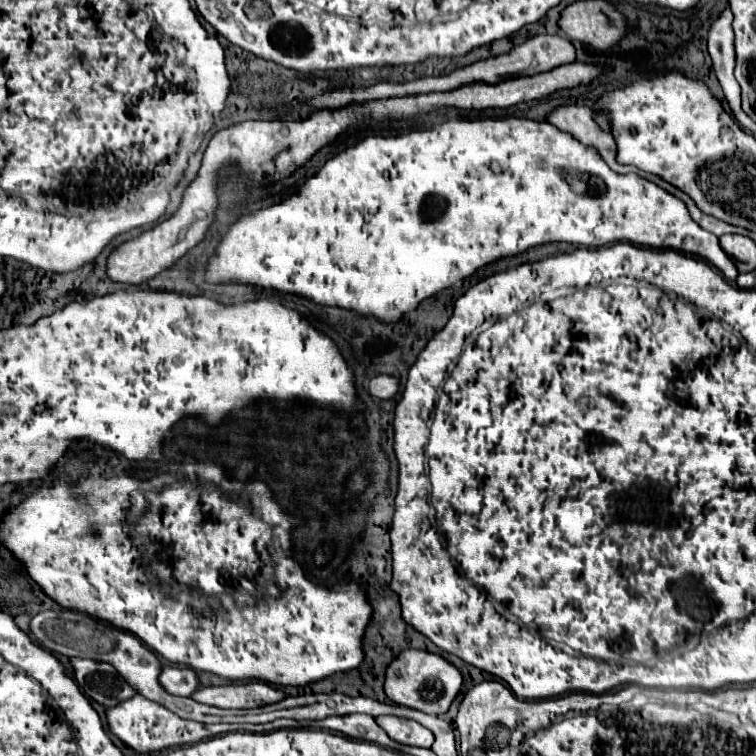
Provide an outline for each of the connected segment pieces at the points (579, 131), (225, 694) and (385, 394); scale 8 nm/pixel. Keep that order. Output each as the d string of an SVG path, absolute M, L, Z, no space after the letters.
M561 105L561 107L555 107L551 113L547 113L545 121L555 125L559 131L573 135L583 145L595 147L595 151L601 155L601 159L615 173L633 173L633 167L617 165L613 137L611 137L611 133L605 133L595 123L589 107L583 107L583 105Z
M245 683L245 685L223 685L223 687L201 687L191 699L203 705L213 705L221 709L251 709L267 703L277 703L285 697L279 689L269 689L269 685Z
M377 375L369 381L369 387L367 387L369 395L371 397L377 397L377 399L389 399L395 395L397 391L397 379L395 377L389 377L389 375Z

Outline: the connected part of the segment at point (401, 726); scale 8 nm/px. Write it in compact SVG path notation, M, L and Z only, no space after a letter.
M377 717L375 723L397 743L415 745L415 747L431 747L433 733L425 729L421 723L401 717Z

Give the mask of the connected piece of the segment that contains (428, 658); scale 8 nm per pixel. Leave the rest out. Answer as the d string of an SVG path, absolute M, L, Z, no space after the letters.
M407 649L407 651L401 651L387 667L385 695L395 705L411 707L411 709L417 709L417 711L429 713L429 715L443 715L449 711L451 701L457 697L461 683L463 683L463 677L461 677L459 669L453 667L443 657L439 657L435 653L419 651L419 649Z

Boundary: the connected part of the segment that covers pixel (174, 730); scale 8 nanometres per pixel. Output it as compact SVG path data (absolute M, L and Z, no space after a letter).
M137 695L121 701L115 707L109 707L105 711L105 717L107 717L109 731L137 753L153 753L153 751L179 747L185 743L197 743L201 739L213 737L209 725L185 721L185 719L177 717L175 713L169 713L169 709L165 711L165 707L161 707L153 701L145 701L145 697L137 697Z

